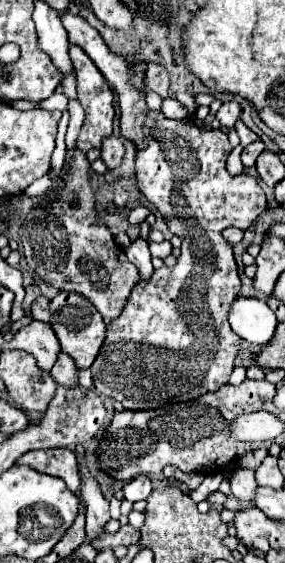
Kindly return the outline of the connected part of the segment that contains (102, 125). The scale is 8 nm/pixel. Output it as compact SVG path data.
M71 45L71 61L77 73L77 95L79 95L79 103L85 109L85 123L81 127L79 139L77 139L77 149L81 153L87 153L93 147L101 147L101 139L111 135L113 131L113 119L115 119L115 109L113 109L113 91L111 87L105 83L105 77L101 75L101 71L95 67L95 63L91 61L91 57L87 57L87 53L77 47Z

